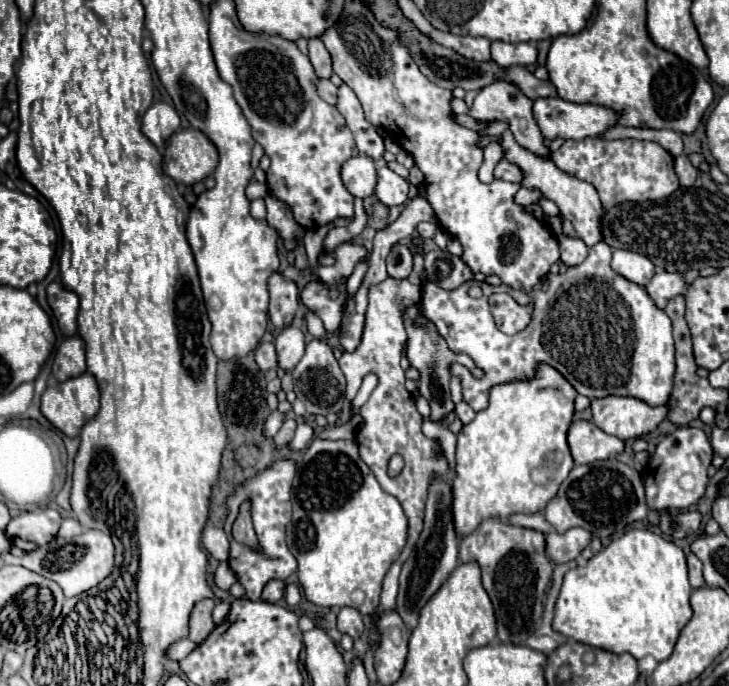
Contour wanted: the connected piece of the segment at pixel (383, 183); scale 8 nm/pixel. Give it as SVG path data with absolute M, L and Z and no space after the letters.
M382 166L378 168L378 184L374 192L376 198L388 208L404 204L408 200L408 182L396 172L392 172L388 166Z

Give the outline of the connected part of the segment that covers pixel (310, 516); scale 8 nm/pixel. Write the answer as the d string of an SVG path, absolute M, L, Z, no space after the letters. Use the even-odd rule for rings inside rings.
M314 438L294 476L290 502L292 520L286 526L286 542L292 556L298 560L298 582L306 598L322 608L350 606L362 616L370 616L378 606L382 580L408 538L408 520L398 500L380 488L376 476L360 460L354 440Z

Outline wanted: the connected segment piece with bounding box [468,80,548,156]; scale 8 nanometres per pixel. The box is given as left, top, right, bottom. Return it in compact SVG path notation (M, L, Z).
M510 80L506 82L494 82L492 86L486 86L478 92L478 96L474 98L474 104L468 110L468 116L472 116L474 120L502 120L508 122L516 142L540 156L548 156L548 148L542 144L542 134L536 126L536 120L532 116L532 100Z

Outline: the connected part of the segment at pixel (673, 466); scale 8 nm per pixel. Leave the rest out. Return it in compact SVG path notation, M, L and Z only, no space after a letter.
M676 428L664 436L650 458L650 470L644 478L646 504L650 510L688 508L696 504L708 486L708 466L712 462L712 446L702 428Z

